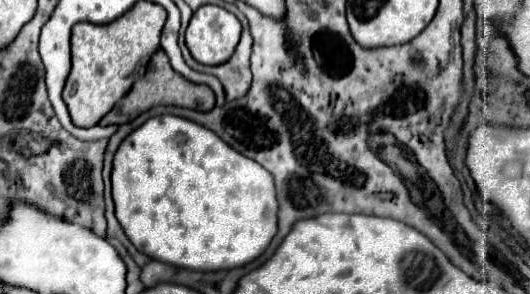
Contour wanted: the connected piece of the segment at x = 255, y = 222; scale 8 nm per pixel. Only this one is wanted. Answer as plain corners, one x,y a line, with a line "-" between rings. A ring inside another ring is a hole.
173,114
145,120
119,144
111,170
111,194
115,216
131,244
149,258
179,268
221,270
247,264
269,246
277,232
279,206
273,176
261,164
235,152
213,130

